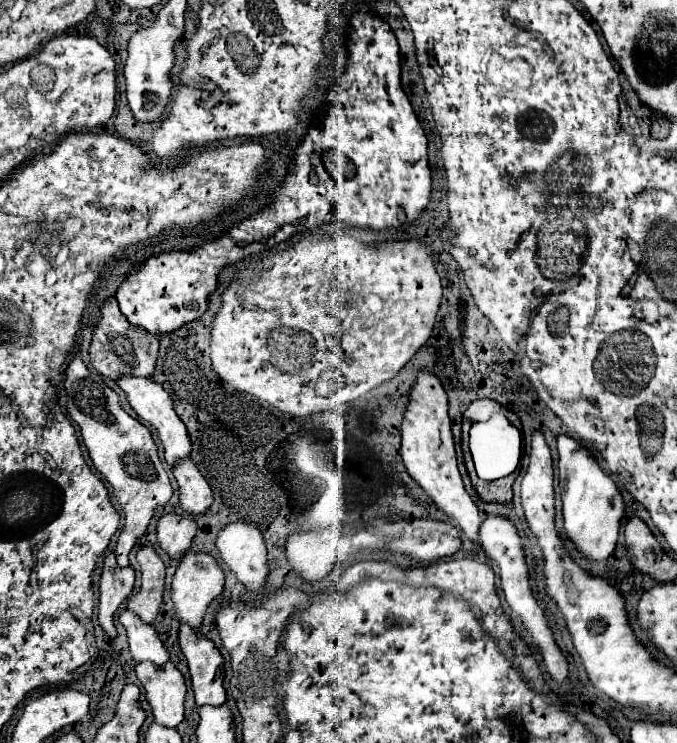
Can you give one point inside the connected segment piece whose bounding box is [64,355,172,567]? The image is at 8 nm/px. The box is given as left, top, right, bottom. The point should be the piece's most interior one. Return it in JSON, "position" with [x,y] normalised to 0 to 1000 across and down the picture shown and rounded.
{"position":[180,604]}

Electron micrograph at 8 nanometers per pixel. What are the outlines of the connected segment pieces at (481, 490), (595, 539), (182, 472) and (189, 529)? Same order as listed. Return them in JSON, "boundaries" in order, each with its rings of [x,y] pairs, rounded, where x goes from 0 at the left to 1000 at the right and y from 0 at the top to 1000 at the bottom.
{"boundaries":[[[[694,637],[697,653],[703,658],[703,664],[715,672],[715,674],[733,674],[733,677],[753,677],[756,674],[756,650],[759,650],[759,639],[744,642],[739,647],[712,647],[703,642],[703,637]]],[[[824,585],[824,615],[833,715],[863,750],[895,755],[913,728],[916,701],[922,696],[922,672],[883,620],[848,588]]],[[[263,618],[254,637],[266,653],[266,682],[275,690],[301,690],[313,680],[313,658],[281,618]]],[[[245,690],[233,699],[230,709],[233,731],[254,750],[272,747],[281,739],[287,720],[290,720],[290,704],[278,693]]]]}

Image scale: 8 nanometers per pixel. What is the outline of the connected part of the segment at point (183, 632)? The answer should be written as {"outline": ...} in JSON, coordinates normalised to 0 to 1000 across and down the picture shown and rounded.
{"outline":[[[275,838],[263,847],[266,873],[275,882],[278,900],[284,908],[284,925],[290,930],[292,949],[328,949],[334,943],[331,930],[331,898],[328,882],[313,863],[307,863],[292,849],[284,849]]]}

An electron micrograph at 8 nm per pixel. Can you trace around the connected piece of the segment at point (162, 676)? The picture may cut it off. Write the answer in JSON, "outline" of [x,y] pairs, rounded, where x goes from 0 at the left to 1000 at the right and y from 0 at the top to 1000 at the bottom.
{"outline":[[[210,890],[201,895],[201,911],[216,927],[227,970],[242,978],[260,978],[272,968],[275,919],[254,890],[227,895]]]}

